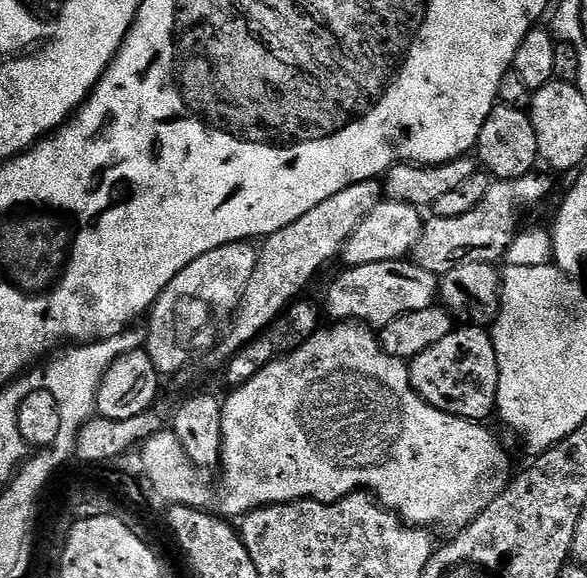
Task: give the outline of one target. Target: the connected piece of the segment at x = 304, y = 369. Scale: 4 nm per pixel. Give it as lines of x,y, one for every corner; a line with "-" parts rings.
339,321
335,327
324,326
309,336
294,351
261,369
251,380
234,388
223,404
223,453
221,467
223,484
219,487
219,507
227,517
242,517
258,507
268,507
274,503
295,503
298,499
316,499
319,503
336,503
339,499
352,495
354,491
365,491
375,496
390,511
398,514
404,523
413,527
436,529
440,527
447,533
458,533
469,526
473,520
507,488
512,478
511,459
507,451
495,440
493,432
479,421
462,419
431,407
415,392
411,385
411,369
404,360
398,359
383,350
383,344
372,328
354,321

